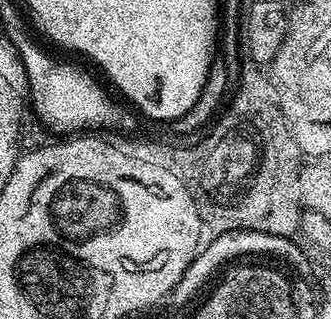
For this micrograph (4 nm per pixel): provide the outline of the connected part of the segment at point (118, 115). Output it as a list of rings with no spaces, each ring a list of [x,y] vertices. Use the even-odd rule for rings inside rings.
[[[22,41],[22,52],[18,58],[24,63],[26,72],[26,84],[28,86],[28,101],[32,106],[32,113],[39,117],[48,128],[58,135],[78,135],[83,131],[117,130],[118,124],[130,125],[134,121],[135,114],[122,113],[122,109],[102,90],[102,85],[94,77],[89,77],[82,69],[77,69],[74,65],[69,65],[66,61],[57,61],[54,57],[49,57],[47,50],[40,44],[36,49],[30,49],[26,41]]]

